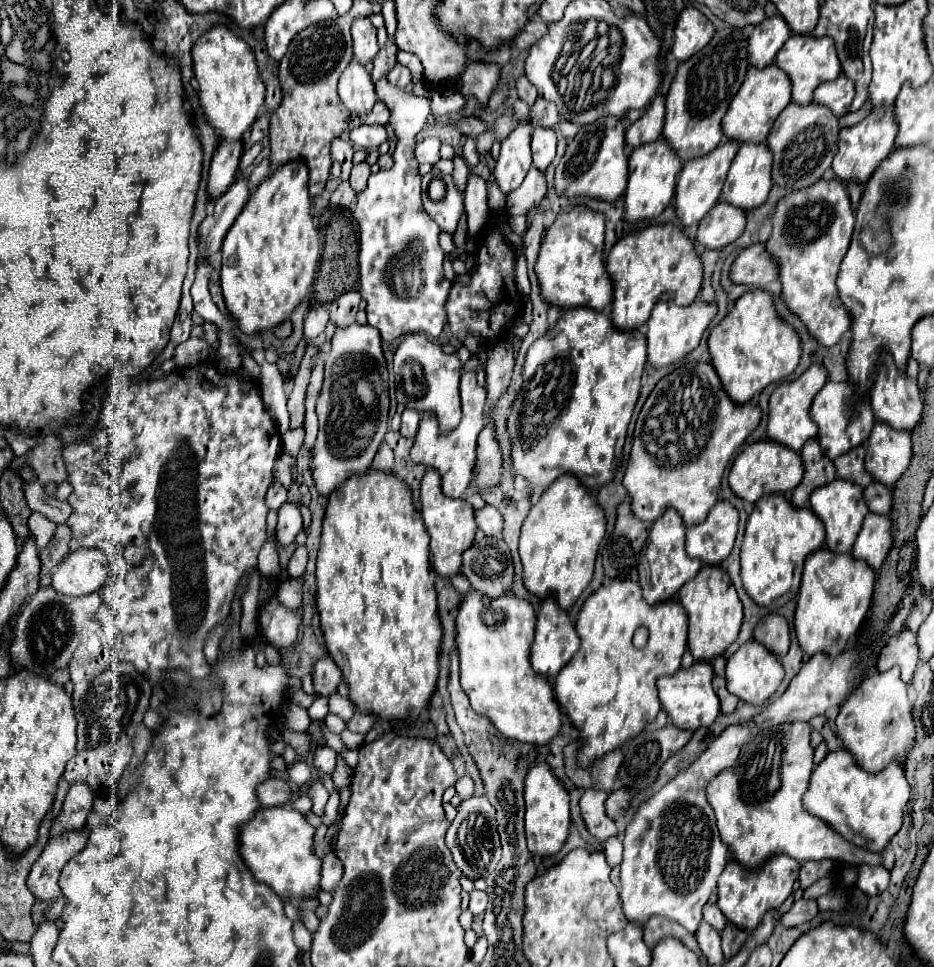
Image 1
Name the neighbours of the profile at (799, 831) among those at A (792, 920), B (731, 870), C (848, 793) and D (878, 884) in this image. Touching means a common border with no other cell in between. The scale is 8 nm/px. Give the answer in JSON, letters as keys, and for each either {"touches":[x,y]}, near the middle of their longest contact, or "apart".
{"A":"apart","B":{"touches":[766,860]},"C":{"touches":[827,823]},"D":{"touches":[868,864]}}

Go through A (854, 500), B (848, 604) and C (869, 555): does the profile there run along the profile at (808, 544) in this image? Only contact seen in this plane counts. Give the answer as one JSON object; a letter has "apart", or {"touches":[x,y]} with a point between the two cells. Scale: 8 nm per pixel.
{"A":{"touches":[822,522]},"B":{"touches":[802,568]},"C":"apart"}

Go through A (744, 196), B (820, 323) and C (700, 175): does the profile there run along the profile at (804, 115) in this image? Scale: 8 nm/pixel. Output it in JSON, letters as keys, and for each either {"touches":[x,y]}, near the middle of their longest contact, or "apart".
{"A":{"touches":[772,161]},"B":{"touches":[805,187]},"C":"apart"}

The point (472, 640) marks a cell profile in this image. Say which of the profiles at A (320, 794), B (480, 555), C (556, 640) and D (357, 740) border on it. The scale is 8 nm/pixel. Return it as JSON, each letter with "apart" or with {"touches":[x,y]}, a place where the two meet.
{"A":"apart","B":{"touches":[490,598]},"C":{"touches":[530,652]},"D":"apart"}

